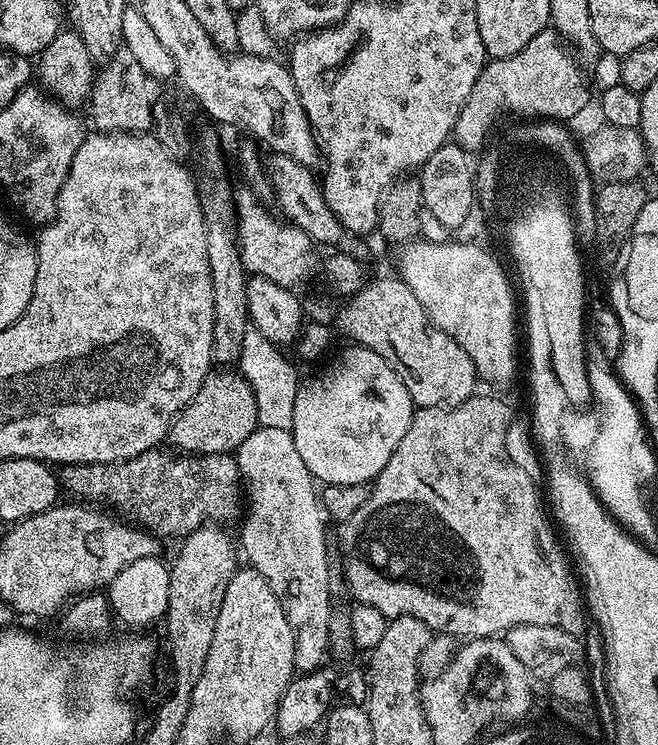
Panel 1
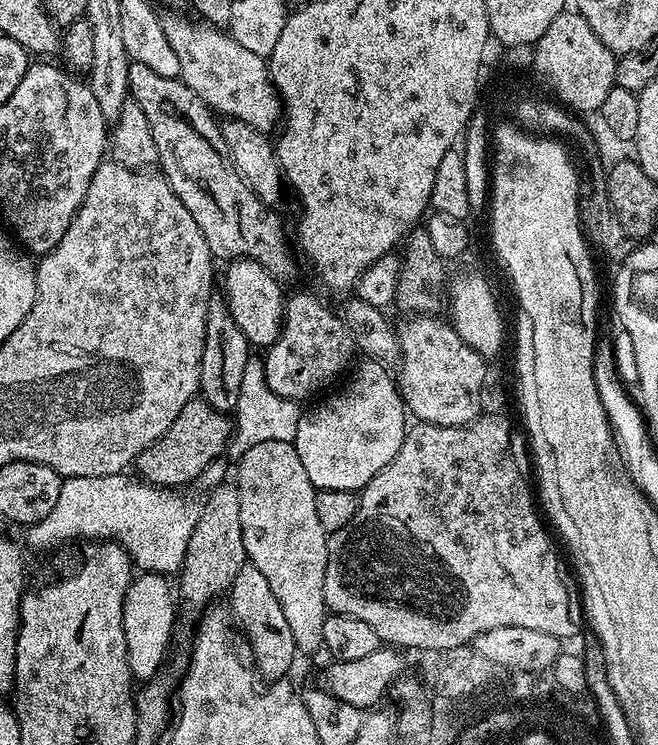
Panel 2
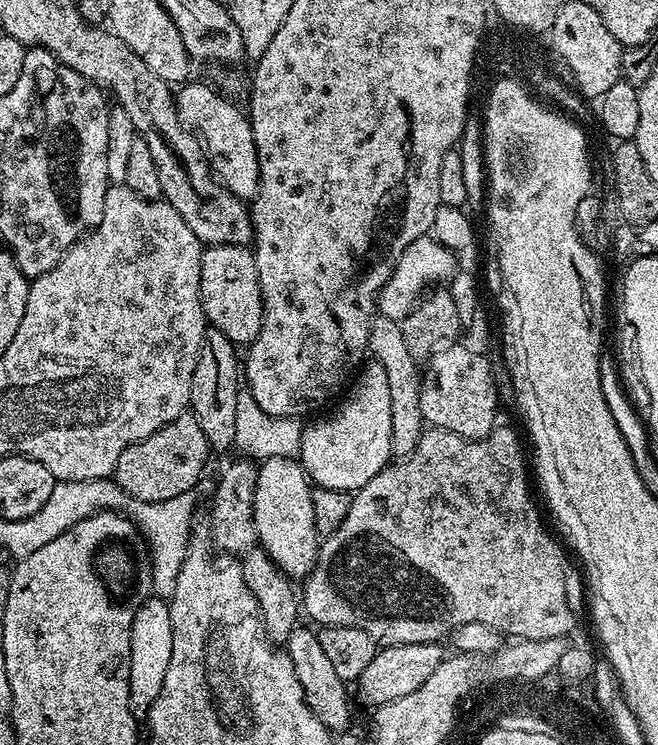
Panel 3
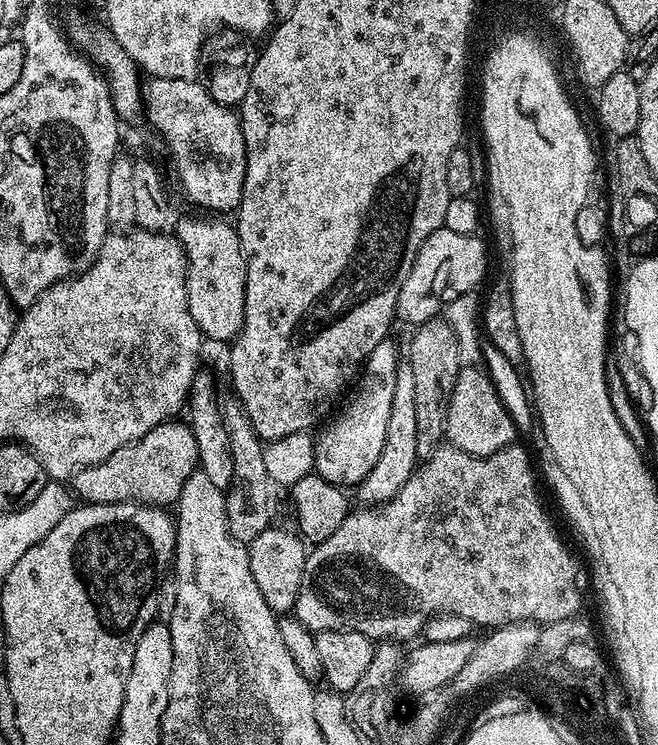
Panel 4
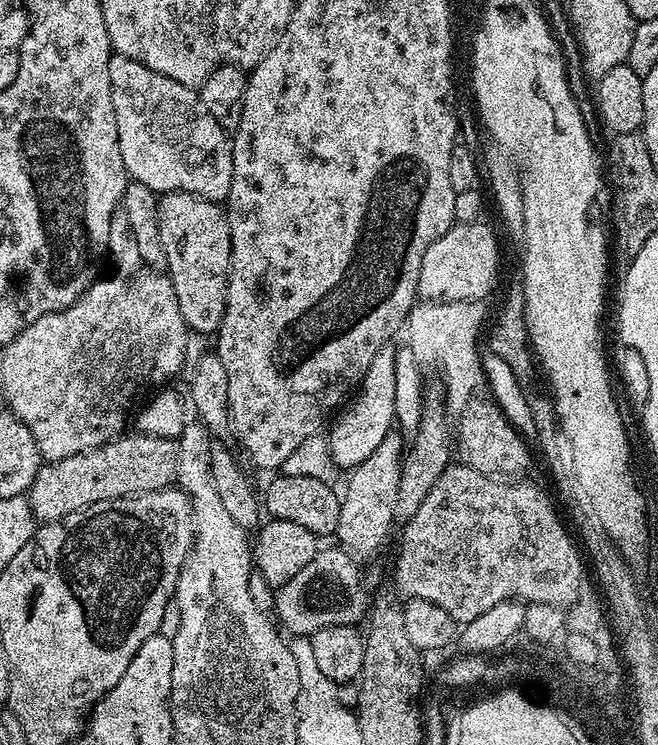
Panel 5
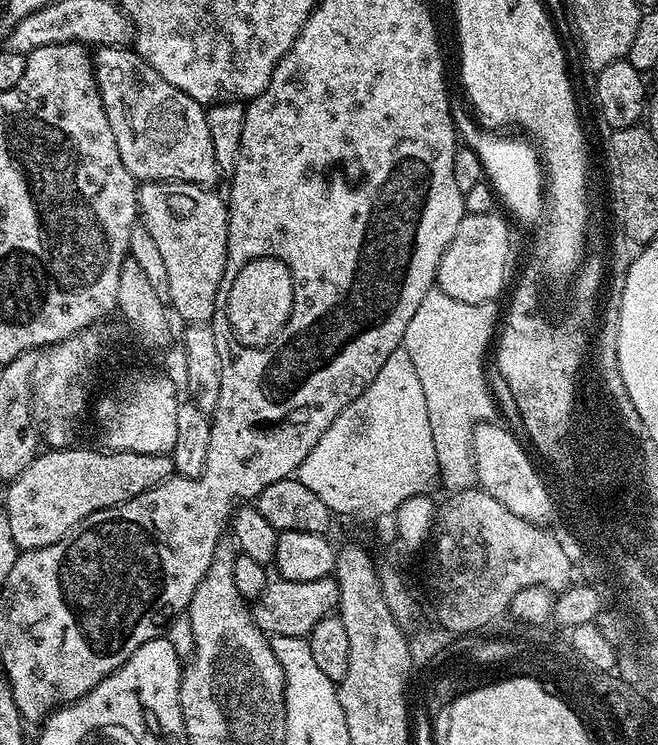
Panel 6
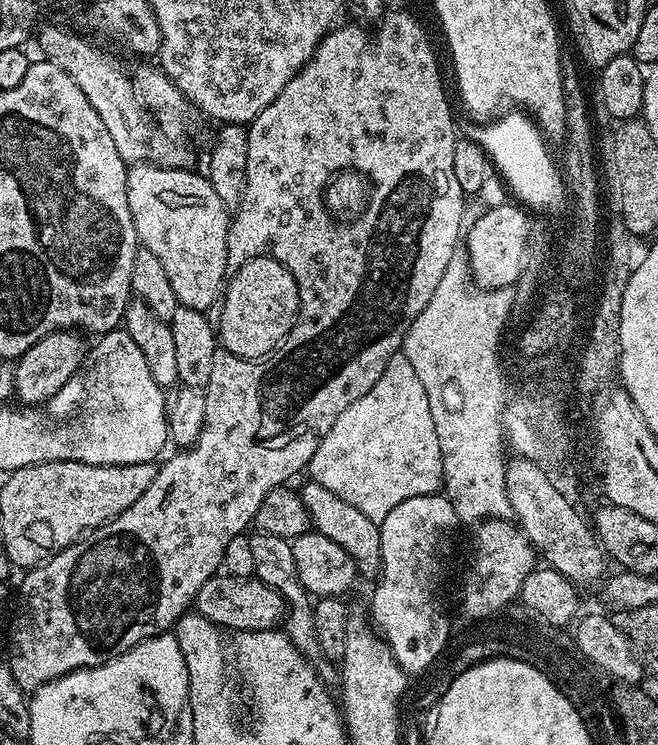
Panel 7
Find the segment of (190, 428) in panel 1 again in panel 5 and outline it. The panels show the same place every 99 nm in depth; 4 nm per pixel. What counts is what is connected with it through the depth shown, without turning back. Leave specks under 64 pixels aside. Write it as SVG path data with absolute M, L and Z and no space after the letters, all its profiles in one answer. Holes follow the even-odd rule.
M121 434L109 444L70 458L41 463L38 478L34 478L32 489L26 493L35 519L40 522L61 520L66 514L94 506L94 502L124 500L128 496L173 487L178 474L176 441L143 434L128 435Z

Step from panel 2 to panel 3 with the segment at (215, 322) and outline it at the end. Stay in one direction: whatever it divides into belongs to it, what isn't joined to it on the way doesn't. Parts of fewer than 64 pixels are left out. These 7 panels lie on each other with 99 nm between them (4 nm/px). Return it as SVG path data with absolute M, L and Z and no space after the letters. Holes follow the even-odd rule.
M205 327L198 366L194 366L194 378L190 378L190 411L198 426L202 426L202 434L213 453L231 453L234 448L238 394L242 390L242 360L236 357L236 352L237 345L232 344L222 330Z

